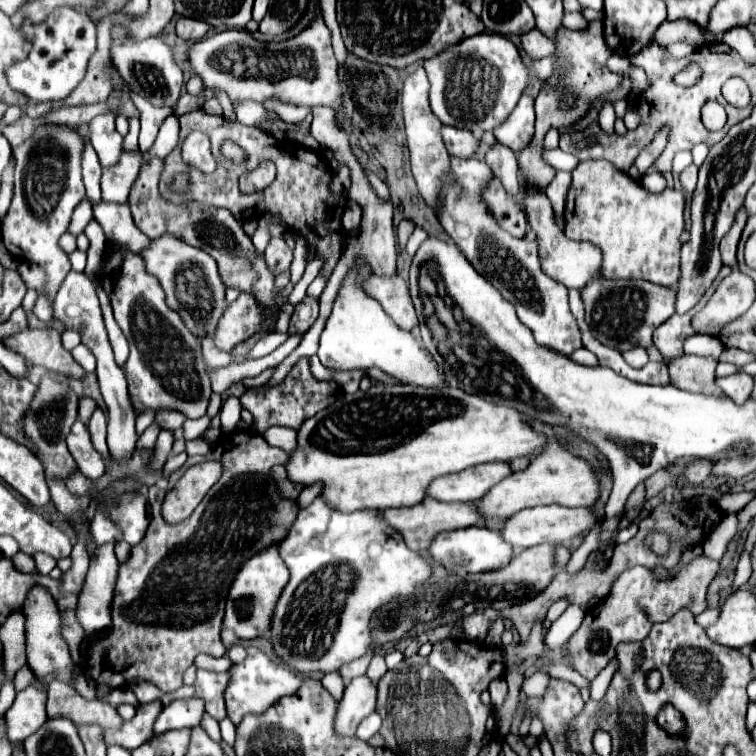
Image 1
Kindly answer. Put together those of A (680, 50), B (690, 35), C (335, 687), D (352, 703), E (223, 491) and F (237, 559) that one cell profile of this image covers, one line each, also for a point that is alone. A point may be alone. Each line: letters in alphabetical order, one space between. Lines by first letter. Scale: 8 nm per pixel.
A
B
C
D
E F

